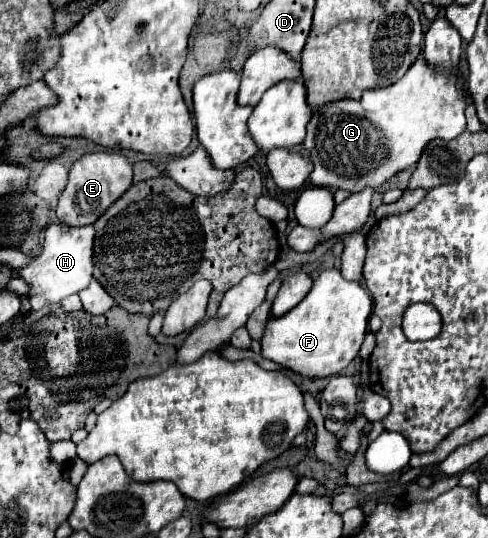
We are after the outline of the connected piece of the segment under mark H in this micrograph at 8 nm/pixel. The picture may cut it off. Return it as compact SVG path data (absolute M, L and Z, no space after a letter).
M60 223L50 225L46 229L42 253L34 257L30 265L16 271L16 275L22 277L32 287L32 293L42 293L50 303L58 303L64 297L86 289L94 279L94 235L96 231L92 225L86 227L68 227Z

